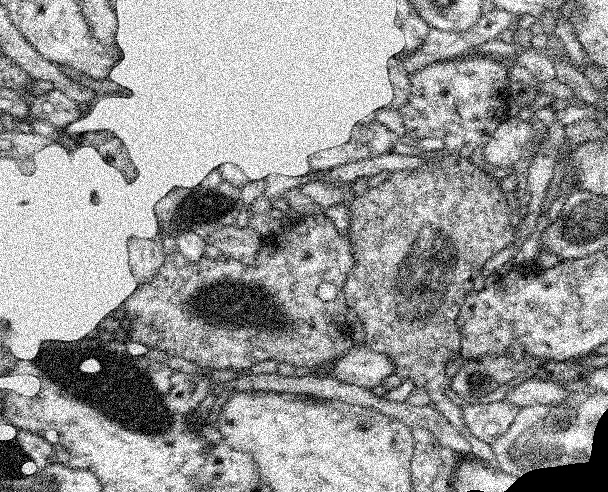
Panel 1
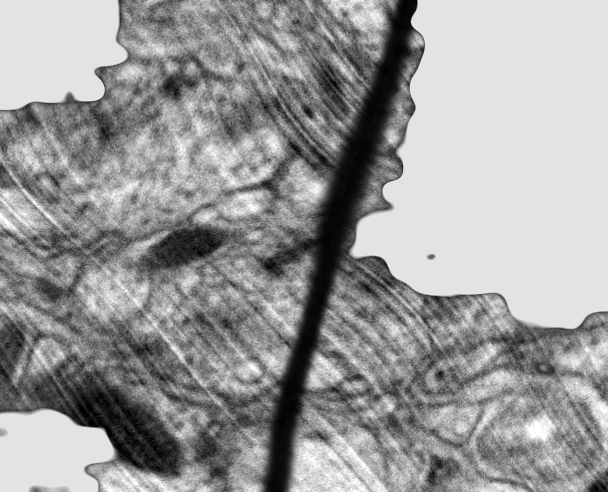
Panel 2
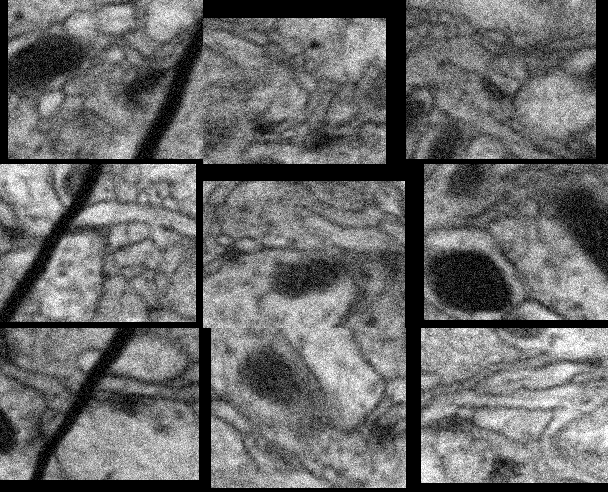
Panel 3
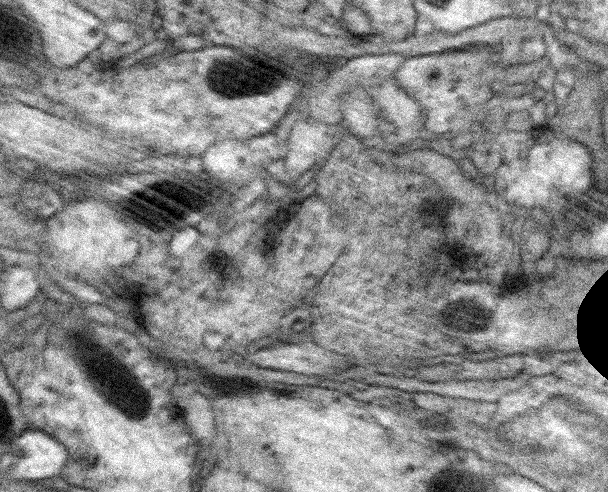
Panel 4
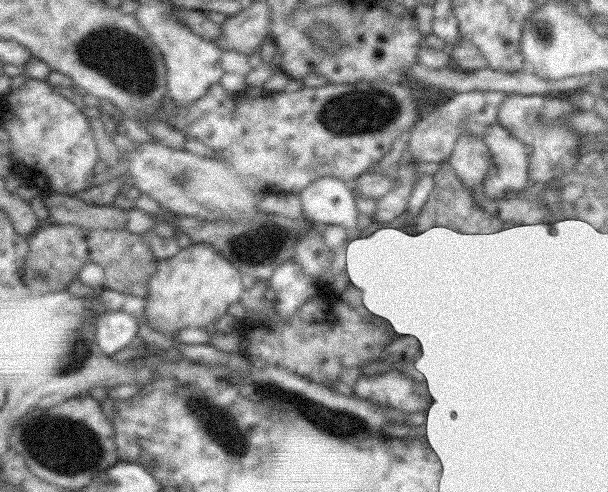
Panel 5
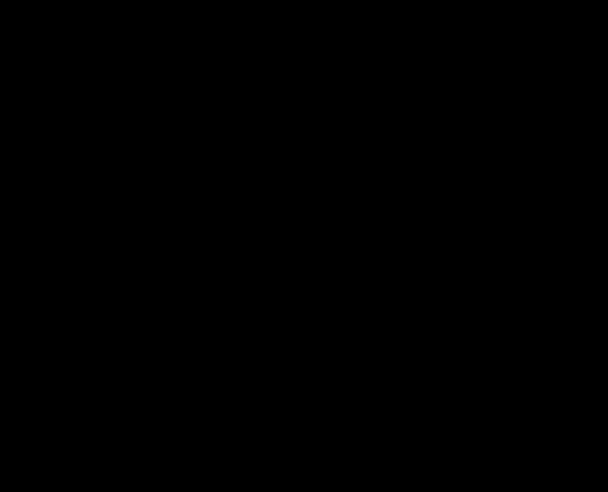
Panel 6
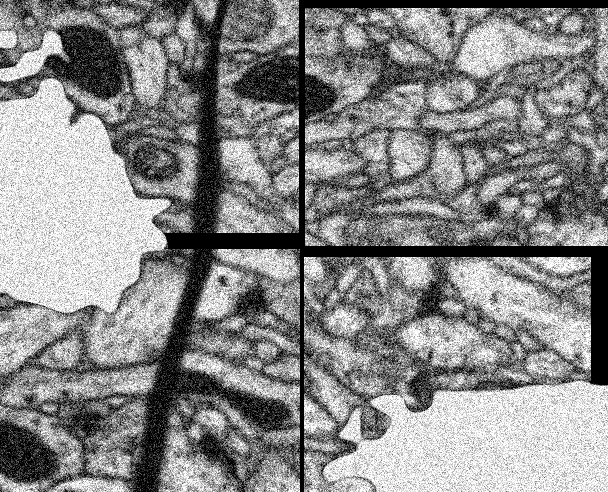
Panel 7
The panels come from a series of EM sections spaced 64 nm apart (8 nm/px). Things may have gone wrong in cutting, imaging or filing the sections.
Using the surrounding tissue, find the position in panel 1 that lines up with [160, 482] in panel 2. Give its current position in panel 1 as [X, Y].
[152, 449]

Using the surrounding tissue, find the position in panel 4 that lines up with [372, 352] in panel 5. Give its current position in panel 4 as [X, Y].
[261, 328]

